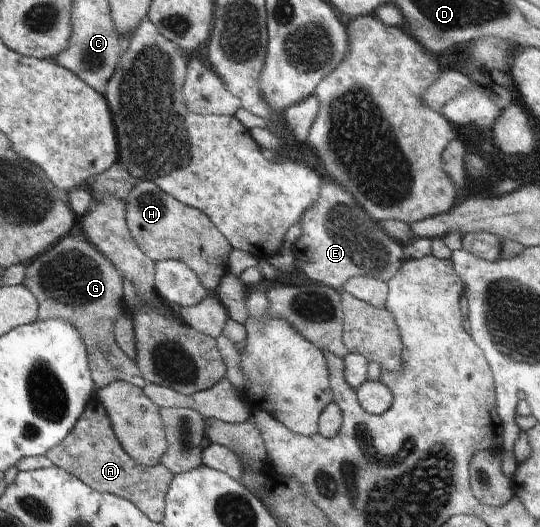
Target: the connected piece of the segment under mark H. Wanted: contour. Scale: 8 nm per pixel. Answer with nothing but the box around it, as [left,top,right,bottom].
[125,180,233,293]

